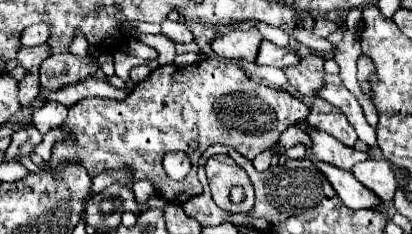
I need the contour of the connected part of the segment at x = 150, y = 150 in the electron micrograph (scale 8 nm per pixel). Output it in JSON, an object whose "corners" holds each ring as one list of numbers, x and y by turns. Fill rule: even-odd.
{"corners":[[206,59,194,65,164,65,152,71,148,79,138,83,122,101,90,97,72,105,62,125,62,129,68,135,62,141,56,141,52,149,52,159,48,161,48,169,52,173,58,173,58,169,62,169,64,165,76,163,76,165,82,165,90,173,90,177,96,177,104,171,128,171,132,177,132,183,148,179,154,185,156,193,166,203,182,205,190,197,202,193,202,185,196,177,196,165,208,145,214,145,214,143,230,145,244,157,254,159,258,153,272,149,278,137,282,135,282,131,286,131,290,125,298,121,304,121,308,113,310,109,300,99,292,97,286,91,278,91,278,89,252,81,238,65,232,65,228,61],[190,141,196,141,198,149,190,151,190,145,188,145],[168,151,184,151,190,155,192,171,188,173,184,181,172,181,166,175,162,167,162,157]]}

